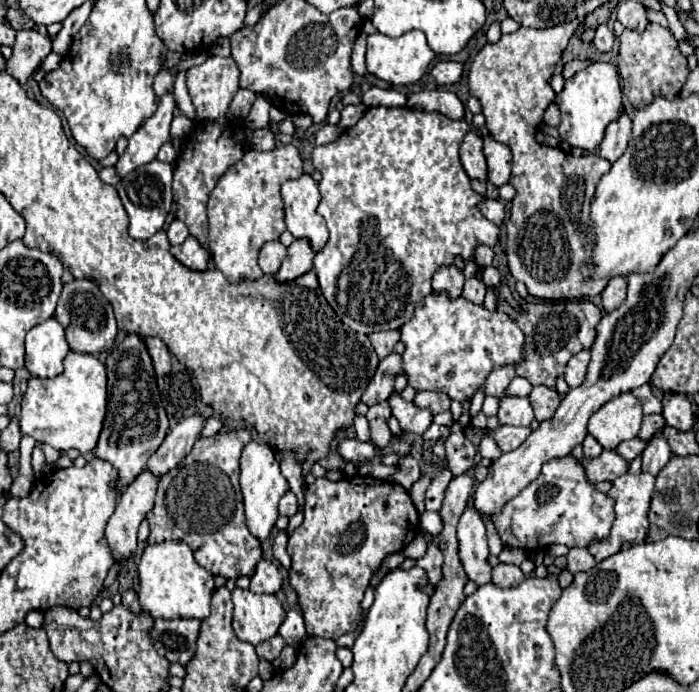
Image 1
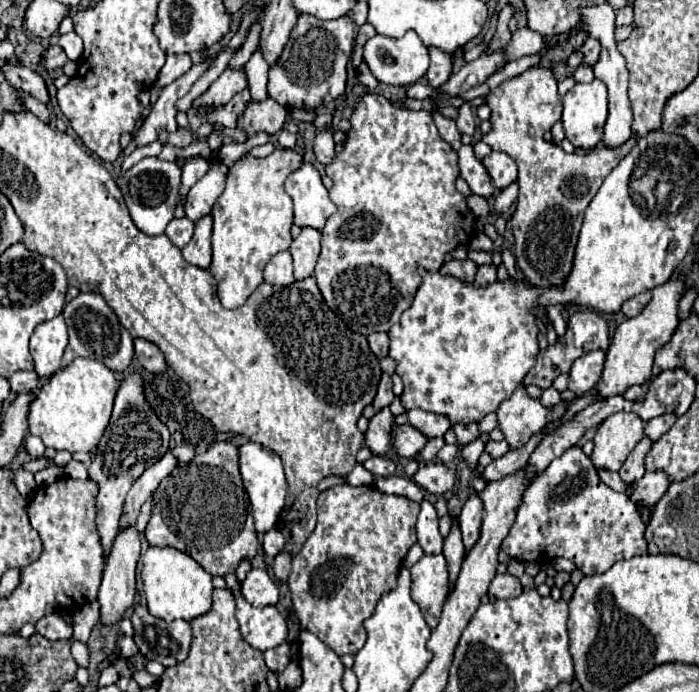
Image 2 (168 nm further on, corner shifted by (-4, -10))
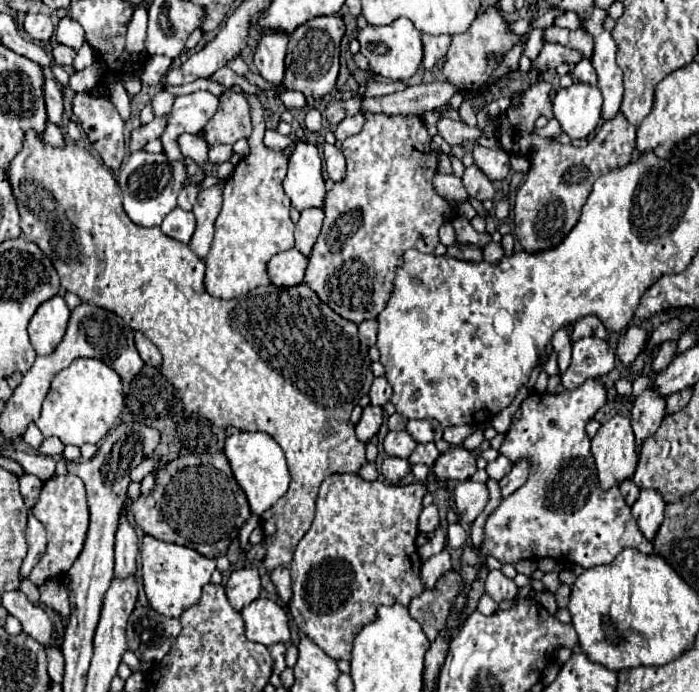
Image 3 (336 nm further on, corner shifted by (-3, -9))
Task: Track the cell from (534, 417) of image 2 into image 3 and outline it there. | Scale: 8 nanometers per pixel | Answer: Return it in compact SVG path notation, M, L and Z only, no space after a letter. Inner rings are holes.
M585 381L579 389L563 391L559 395L553 393L529 393L519 409L513 413L511 427L505 435L505 441L499 453L513 463L521 459L531 461L531 473L527 483L519 487L513 495L501 501L501 505L489 515L485 523L485 539L481 545L483 555L493 555L501 563L517 563L521 559L539 561L543 557L551 557L561 563L575 563L583 569L591 569L597 565L609 565L625 547L639 549L641 553L653 553L653 545L639 531L639 525L631 513L631 507L625 503L623 495L617 487L601 489L597 479L595 461L589 451L589 437L585 433L585 425L593 419L593 415L607 403L605 387L597 381Z

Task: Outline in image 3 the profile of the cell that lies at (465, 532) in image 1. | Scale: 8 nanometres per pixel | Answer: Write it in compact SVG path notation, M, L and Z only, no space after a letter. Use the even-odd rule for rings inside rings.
M467 479L455 487L453 497L455 497L455 511L459 515L459 523L463 527L469 527L485 509L489 493L485 483L475 483Z

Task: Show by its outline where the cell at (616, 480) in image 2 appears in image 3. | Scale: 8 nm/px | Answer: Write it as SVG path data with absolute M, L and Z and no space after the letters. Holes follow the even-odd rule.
M625 479L625 481L621 481L617 487L619 487L621 495L625 497L625 501L627 501L629 505L633 505L635 499L639 497L639 485L637 485L633 479Z

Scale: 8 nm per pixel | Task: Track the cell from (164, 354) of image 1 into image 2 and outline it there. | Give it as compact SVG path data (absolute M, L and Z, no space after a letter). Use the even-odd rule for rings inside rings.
M136 338L134 340L134 348L136 348L136 358L140 360L140 364L148 370L148 372L164 372L168 366L166 366L166 360L160 352L160 348L144 338Z

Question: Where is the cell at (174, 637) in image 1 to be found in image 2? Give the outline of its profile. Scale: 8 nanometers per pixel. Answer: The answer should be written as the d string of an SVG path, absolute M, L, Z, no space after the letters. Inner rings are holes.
M144 604L134 606L130 620L134 626L134 642L148 660L156 660L162 666L174 666L186 660L192 642L192 630L186 620L168 624L152 616Z

